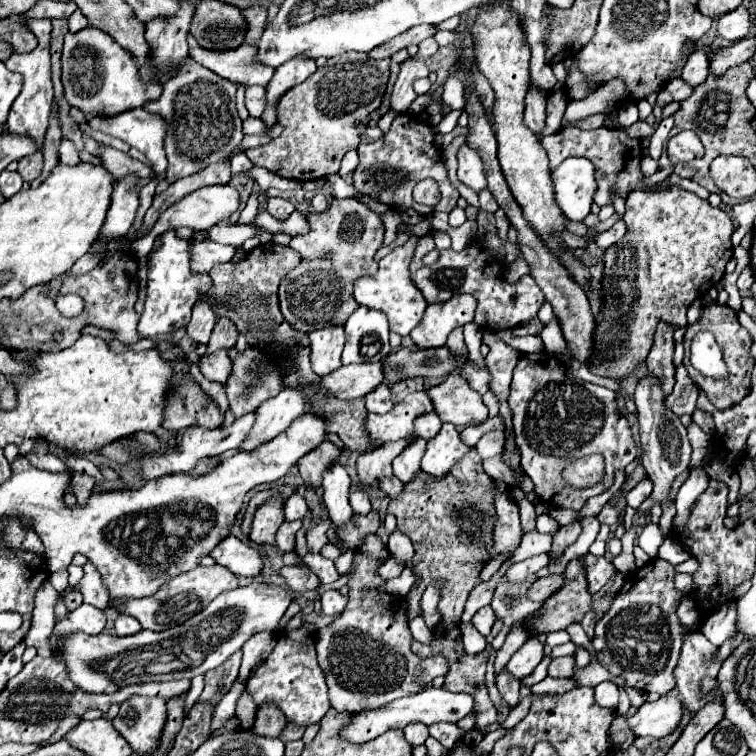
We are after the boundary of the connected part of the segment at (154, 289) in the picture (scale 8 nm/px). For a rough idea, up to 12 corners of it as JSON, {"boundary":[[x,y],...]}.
{"boundary":[[168,230],[150,254],[140,339],[188,324],[210,276]]}

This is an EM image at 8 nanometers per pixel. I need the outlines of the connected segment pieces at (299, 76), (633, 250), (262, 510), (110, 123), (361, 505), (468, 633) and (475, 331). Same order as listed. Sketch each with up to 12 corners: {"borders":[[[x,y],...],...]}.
{"borders":[[[304,56],[276,68],[266,84],[266,128],[276,124],[276,104],[288,88],[302,84],[316,62]],[[668,182],[604,252],[592,374],[624,380],[660,320],[722,280],[732,218]],[[280,496],[256,510],[250,540],[276,546],[284,522]],[[136,108],[90,120],[92,130],[144,152],[162,174],[168,160],[162,116]],[[364,490],[350,494],[350,504],[356,514],[372,510]],[[462,622],[462,640],[468,654],[484,650],[484,636],[472,622]],[[474,322],[464,325],[469,358],[477,368],[484,365],[480,353],[482,329]]]}

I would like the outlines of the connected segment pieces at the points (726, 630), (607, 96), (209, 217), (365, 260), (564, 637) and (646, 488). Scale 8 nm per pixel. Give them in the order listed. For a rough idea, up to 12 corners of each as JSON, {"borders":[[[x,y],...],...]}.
{"borders":[[[736,604],[720,606],[702,624],[718,648],[736,632]],[[610,80],[584,100],[572,100],[562,126],[608,112],[624,96],[624,82]],[[230,184],[206,186],[160,214],[150,234],[131,242],[137,259],[160,232],[206,230],[238,208]],[[354,198],[310,212],[280,310],[302,334],[346,324],[378,270],[380,216]],[[566,630],[546,633],[550,648],[570,642]],[[646,478],[626,494],[626,504],[638,508],[650,496],[652,482]]]}

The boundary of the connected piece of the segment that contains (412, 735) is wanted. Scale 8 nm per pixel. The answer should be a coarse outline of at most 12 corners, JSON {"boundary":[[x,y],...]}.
{"boundary":[[420,722],[409,723],[404,736],[412,747],[425,743],[428,727]]}

